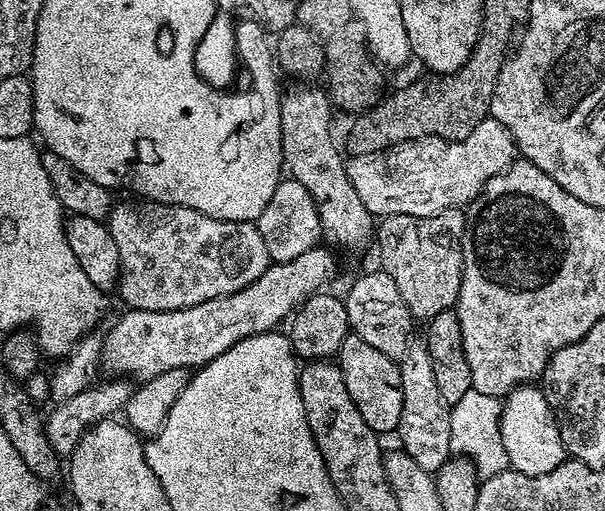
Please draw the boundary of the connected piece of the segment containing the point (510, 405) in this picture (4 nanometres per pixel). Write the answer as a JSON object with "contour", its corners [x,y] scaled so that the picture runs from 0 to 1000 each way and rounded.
{"contour":[[[863,753],[833,775],[826,836],[831,875],[846,920],[873,930],[902,930],[934,904],[937,885],[927,861],[927,841],[893,755]]]}

